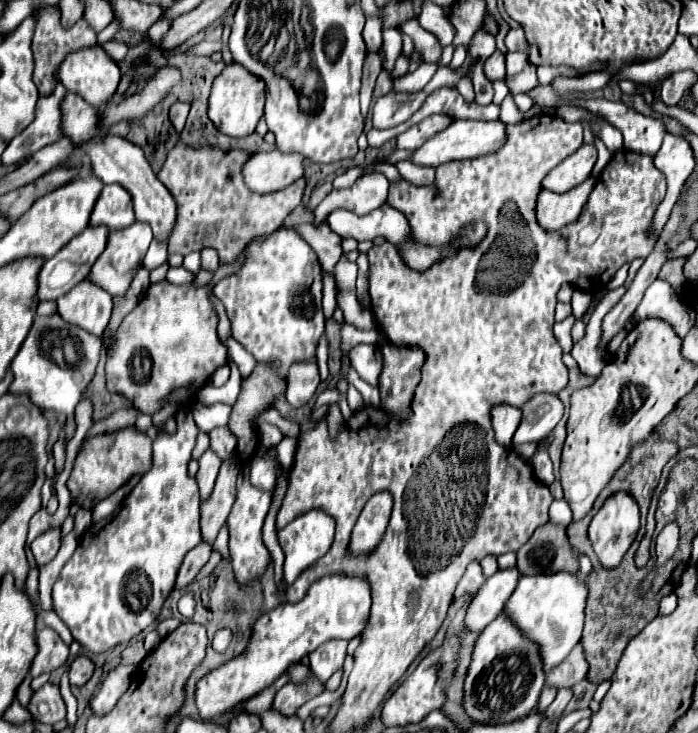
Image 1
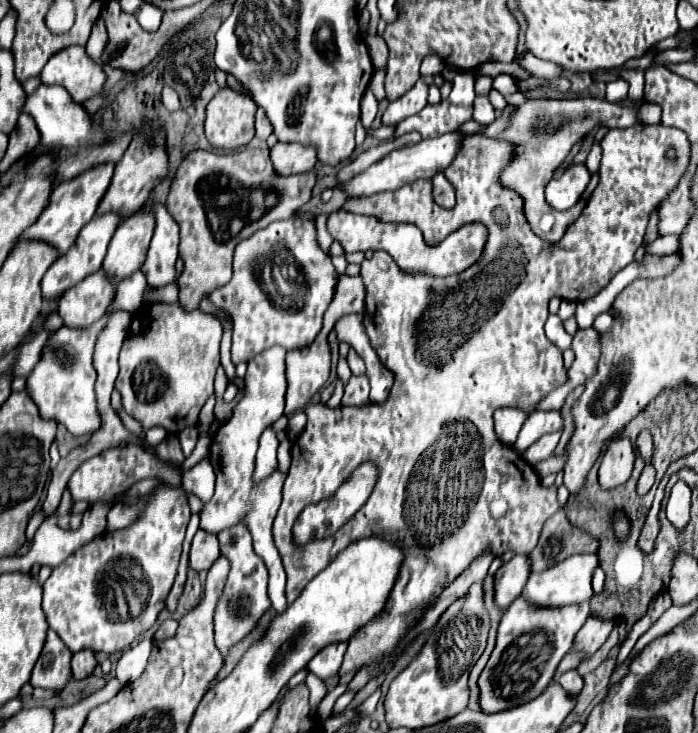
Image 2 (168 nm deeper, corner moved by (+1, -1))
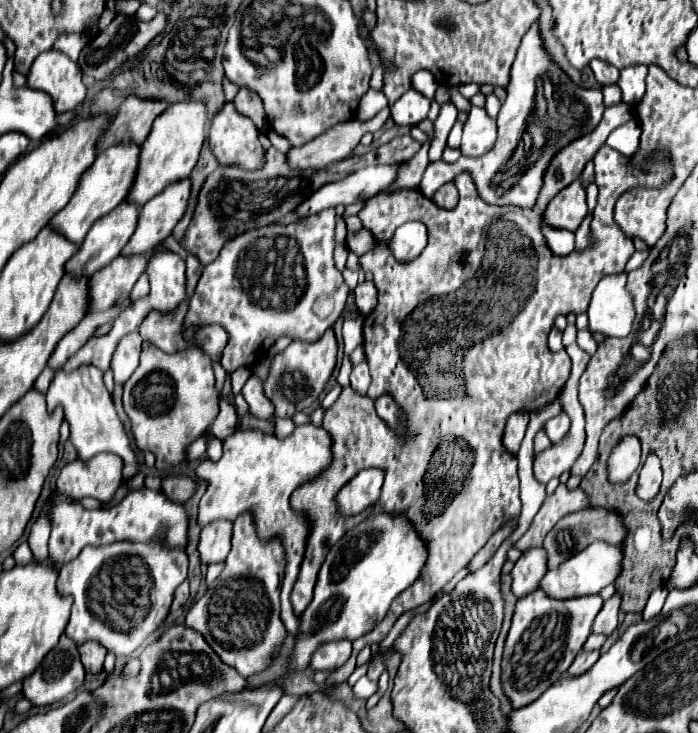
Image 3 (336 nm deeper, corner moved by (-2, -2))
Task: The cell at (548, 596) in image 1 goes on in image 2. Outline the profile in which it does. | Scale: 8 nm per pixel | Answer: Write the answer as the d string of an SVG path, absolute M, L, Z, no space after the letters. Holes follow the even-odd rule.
M574 554L568 556L564 562L544 570L544 572L532 572L528 578L528 584L524 586L524 598L528 602L536 602L538 606L566 606L566 604L580 604L592 598L592 574L598 566L596 554Z

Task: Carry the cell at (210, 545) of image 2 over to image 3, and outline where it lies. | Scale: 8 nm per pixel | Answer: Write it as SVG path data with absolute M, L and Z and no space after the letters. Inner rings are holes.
M217 521L211 523L201 531L199 537L199 555L201 561L211 565L211 563L223 563L229 549L231 549L231 523Z

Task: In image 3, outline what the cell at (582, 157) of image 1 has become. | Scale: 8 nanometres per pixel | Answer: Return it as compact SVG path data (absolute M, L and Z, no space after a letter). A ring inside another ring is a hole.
M579 179L561 189L545 209L545 221L551 227L565 227L569 231L575 231L585 215L587 215L585 187L581 185Z

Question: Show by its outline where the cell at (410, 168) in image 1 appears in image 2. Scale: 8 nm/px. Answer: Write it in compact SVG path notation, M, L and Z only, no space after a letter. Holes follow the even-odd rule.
M438 172L432 178L432 184L434 184L434 202L444 208L452 208L454 206L454 186L450 186L446 176Z

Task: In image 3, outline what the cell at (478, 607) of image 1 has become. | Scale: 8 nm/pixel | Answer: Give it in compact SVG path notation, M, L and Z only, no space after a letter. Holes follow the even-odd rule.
M529 549L525 551L513 571L511 571L511 591L515 597L523 597L531 591L537 589L537 583L541 581L541 577L547 573L547 563L545 563L545 549Z

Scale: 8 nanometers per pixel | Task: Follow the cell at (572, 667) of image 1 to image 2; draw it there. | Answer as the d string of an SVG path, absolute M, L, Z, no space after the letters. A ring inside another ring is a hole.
M590 616L586 624L580 628L580 632L576 634L572 650L584 650L586 658L590 658L606 642L612 626L614 626L612 620L600 620L596 616Z

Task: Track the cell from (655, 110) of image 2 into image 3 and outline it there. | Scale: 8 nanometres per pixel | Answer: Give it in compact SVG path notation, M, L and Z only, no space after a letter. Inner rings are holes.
M631 119L611 131L607 137L607 145L617 149L623 155L633 155L639 149L639 137L641 137L641 125L637 119Z

